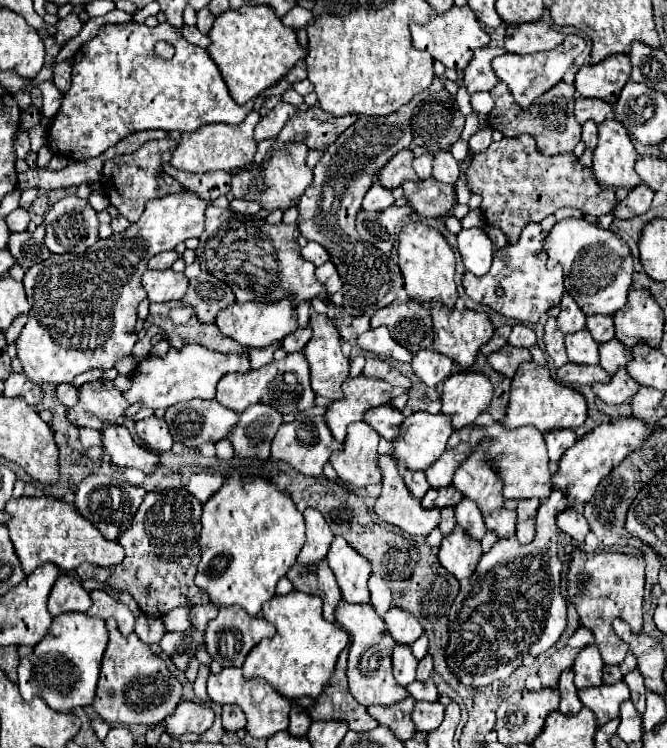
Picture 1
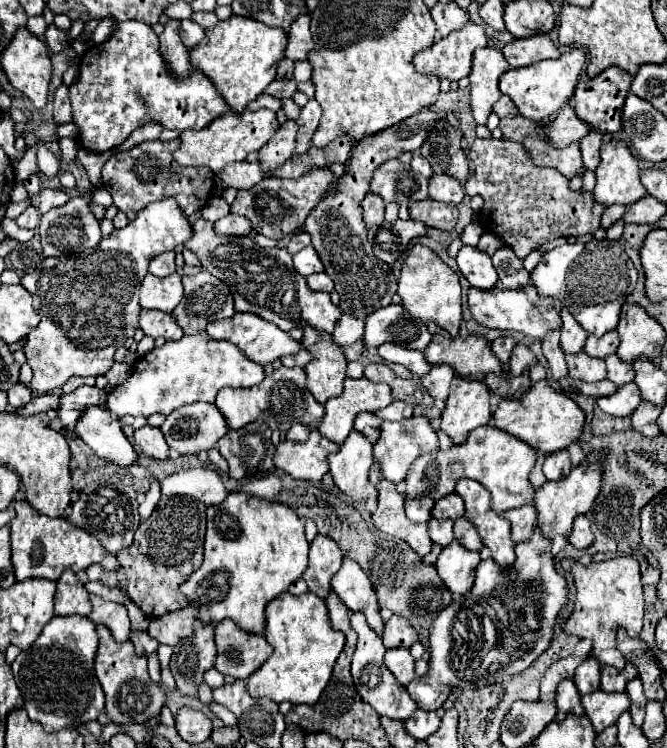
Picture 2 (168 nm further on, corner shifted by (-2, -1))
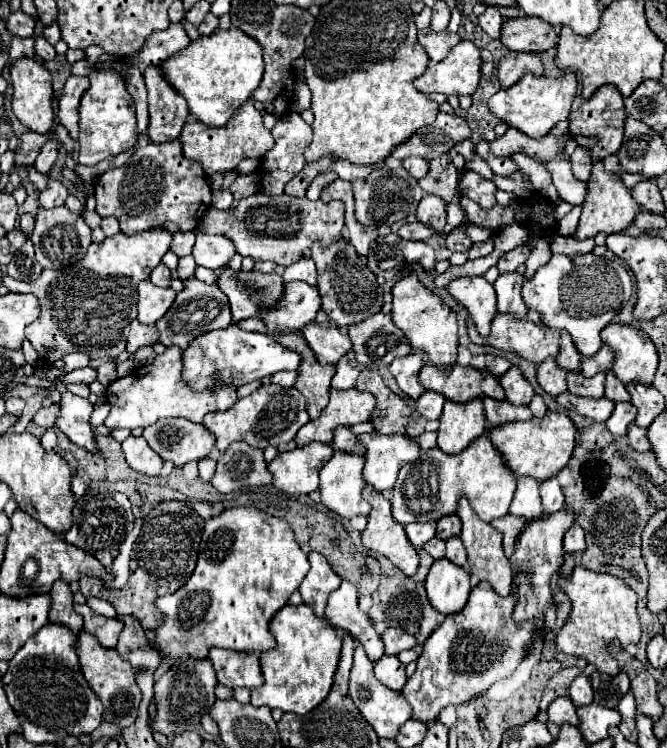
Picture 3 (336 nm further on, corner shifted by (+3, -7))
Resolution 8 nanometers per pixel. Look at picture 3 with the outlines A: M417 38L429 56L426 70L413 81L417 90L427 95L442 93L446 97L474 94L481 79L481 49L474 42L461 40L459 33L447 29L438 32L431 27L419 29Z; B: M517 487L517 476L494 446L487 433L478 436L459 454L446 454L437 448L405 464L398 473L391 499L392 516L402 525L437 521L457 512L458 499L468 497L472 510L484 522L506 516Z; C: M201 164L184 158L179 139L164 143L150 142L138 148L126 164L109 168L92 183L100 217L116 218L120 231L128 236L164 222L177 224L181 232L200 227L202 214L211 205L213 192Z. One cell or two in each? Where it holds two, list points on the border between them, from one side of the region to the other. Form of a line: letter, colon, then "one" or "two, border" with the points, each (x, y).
A: two, border (460, 41), (442, 59), (429, 61)
B: one
C: one

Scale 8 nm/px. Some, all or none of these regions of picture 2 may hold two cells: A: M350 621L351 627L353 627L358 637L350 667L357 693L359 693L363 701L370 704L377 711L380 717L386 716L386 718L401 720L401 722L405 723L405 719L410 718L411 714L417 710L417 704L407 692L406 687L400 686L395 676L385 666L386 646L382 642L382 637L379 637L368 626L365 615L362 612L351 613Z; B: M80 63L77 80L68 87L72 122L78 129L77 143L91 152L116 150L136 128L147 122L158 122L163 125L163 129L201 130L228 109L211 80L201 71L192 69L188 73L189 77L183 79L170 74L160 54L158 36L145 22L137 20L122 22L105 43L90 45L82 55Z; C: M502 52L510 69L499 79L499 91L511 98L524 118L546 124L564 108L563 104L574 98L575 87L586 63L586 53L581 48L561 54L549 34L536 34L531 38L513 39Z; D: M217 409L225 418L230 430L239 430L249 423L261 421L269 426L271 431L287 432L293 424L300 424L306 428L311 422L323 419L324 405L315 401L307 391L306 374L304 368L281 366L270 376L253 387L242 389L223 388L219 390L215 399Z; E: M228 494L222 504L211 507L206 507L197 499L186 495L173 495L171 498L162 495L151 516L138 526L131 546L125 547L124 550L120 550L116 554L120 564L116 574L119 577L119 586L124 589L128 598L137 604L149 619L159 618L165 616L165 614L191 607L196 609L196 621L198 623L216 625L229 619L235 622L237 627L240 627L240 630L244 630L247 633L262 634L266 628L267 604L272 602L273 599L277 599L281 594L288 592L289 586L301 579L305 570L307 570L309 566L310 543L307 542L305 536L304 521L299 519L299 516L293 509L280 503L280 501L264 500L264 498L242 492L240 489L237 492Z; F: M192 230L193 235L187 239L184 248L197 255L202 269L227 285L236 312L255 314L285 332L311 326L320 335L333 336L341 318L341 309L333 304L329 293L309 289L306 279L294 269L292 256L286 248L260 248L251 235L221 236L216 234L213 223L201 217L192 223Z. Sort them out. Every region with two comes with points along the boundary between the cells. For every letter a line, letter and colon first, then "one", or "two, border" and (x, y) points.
A: one
B: one
C: two, border (562, 54), (559, 57), (540, 59), (528, 65), (510, 69)
D: one
E: two, border (206, 507), (202, 561), (200, 566), (179, 587), (179, 592), (191, 606)
F: one

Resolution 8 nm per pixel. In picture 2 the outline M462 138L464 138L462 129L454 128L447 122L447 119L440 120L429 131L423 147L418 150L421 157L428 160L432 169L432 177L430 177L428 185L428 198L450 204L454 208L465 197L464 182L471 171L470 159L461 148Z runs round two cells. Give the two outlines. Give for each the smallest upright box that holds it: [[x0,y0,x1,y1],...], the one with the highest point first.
[[418,119,471,185],[428,174,465,207]]

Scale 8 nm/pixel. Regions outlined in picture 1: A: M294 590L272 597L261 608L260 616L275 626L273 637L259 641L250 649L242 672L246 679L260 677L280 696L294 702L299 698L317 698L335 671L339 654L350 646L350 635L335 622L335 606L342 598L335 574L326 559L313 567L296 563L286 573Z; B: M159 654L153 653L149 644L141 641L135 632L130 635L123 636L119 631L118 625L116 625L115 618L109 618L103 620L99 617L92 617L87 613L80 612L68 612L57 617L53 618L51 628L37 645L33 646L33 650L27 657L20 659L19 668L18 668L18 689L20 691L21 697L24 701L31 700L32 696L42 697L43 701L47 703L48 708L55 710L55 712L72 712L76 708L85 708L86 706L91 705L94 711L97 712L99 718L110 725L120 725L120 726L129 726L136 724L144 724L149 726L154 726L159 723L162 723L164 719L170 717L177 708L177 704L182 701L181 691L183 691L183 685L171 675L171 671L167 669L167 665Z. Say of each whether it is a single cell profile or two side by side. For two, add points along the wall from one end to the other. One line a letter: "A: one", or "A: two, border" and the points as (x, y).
A: two, border (294, 590), (315, 594), (321, 601), (321, 614), (327, 620), (334, 622)
B: two, border (106, 620), (107, 643), (99, 665), (94, 697), (90, 704)

